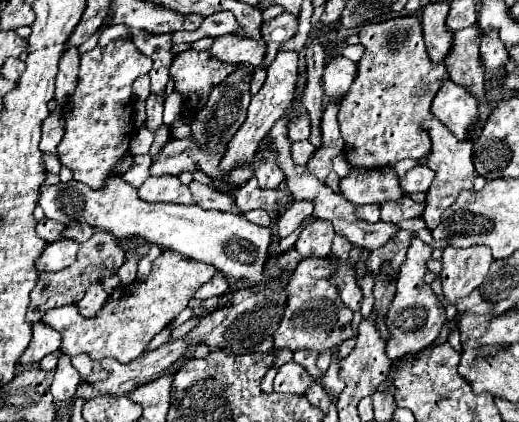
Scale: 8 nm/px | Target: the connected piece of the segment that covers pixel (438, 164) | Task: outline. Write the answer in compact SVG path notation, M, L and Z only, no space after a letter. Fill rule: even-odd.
M431 119L425 123L425 129L433 141L431 153L427 157L427 165L431 169L435 169L435 181L427 191L427 201L425 201L425 213L423 219L427 223L429 229L435 229L437 223L441 223L441 215L443 211L455 203L457 195L461 191L471 191L473 189L473 179L475 179L475 167L473 167L473 151L471 151L471 141L459 141L451 135L451 131L439 121L439 119Z

